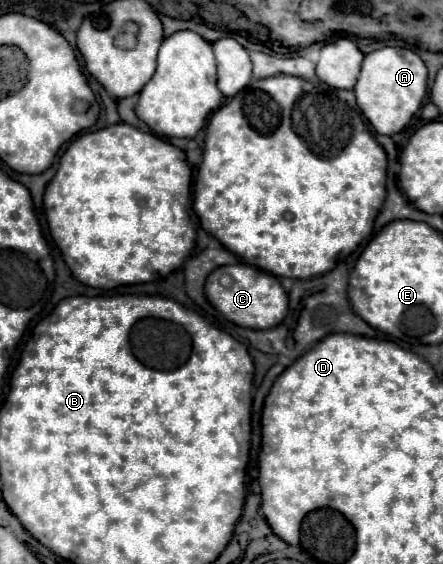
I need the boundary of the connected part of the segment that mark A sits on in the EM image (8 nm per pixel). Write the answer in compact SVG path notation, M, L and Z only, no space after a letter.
M387 46L365 56L353 92L357 96L357 106L377 130L377 134L391 136L401 132L411 116L421 108L427 92L427 68L423 60L409 48Z

